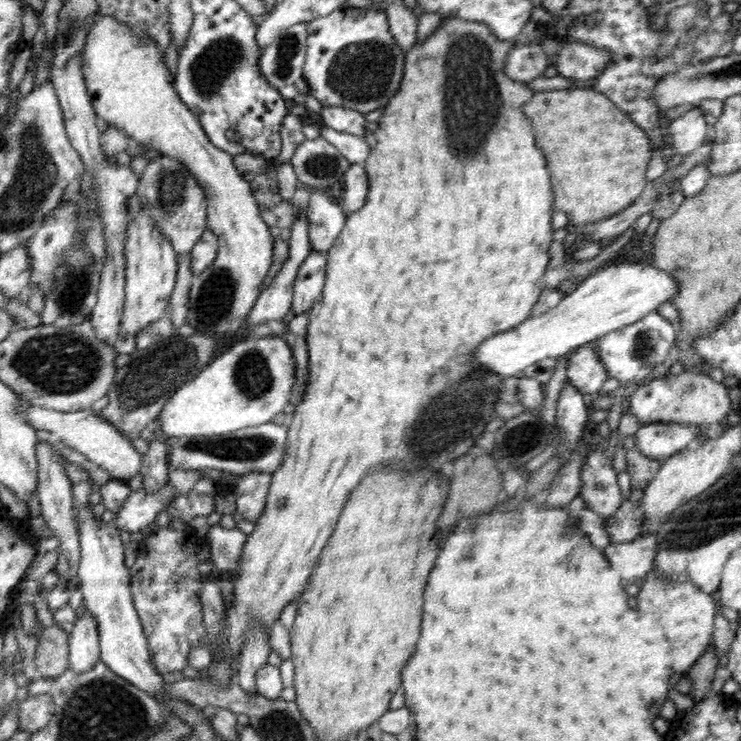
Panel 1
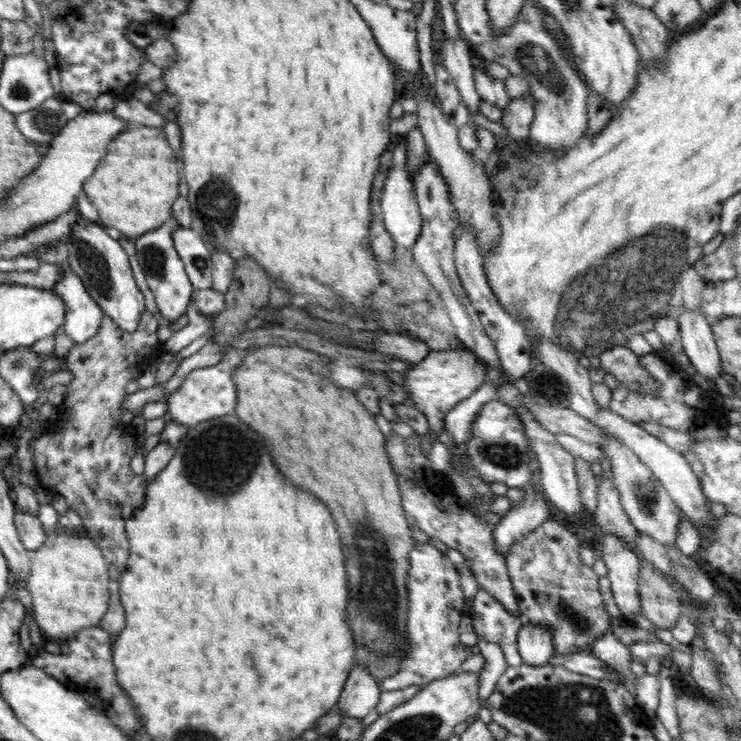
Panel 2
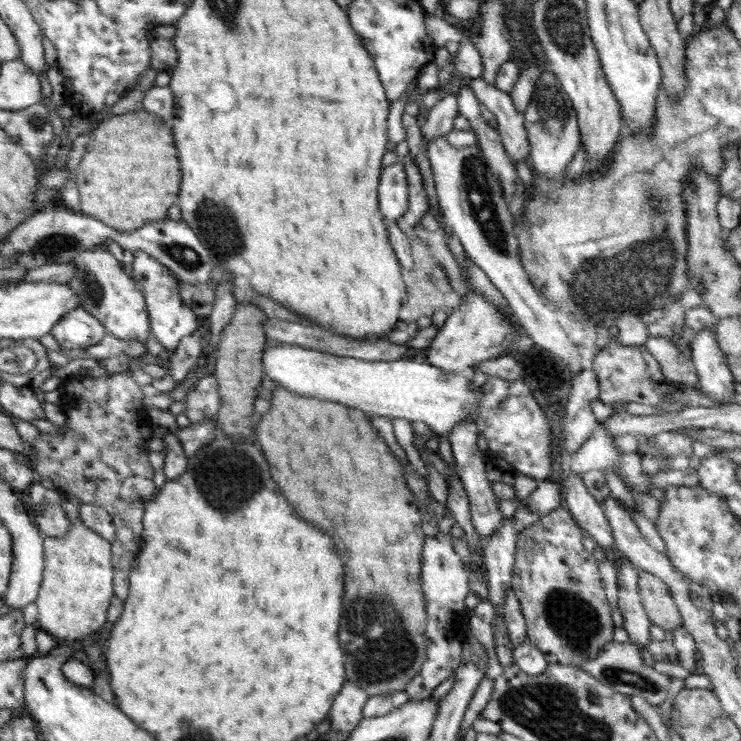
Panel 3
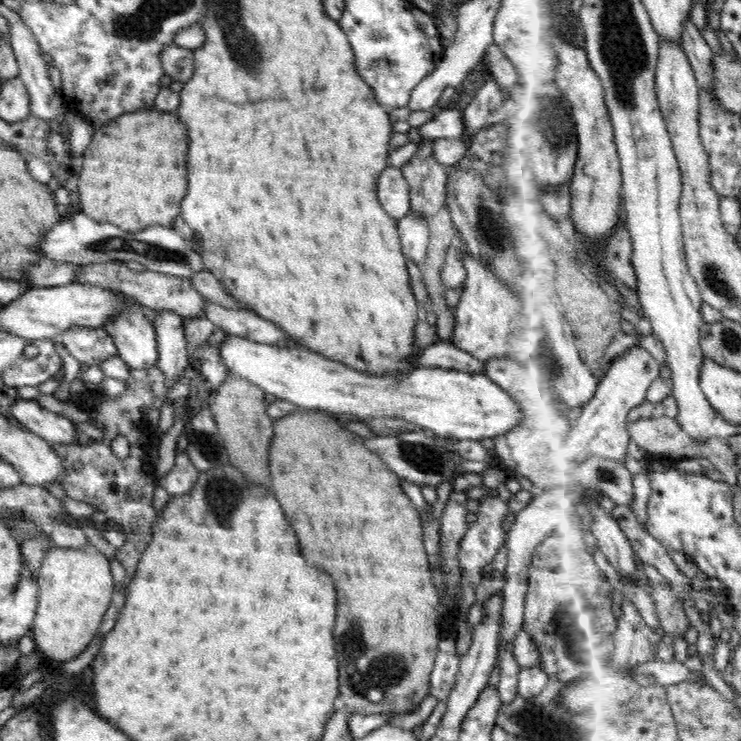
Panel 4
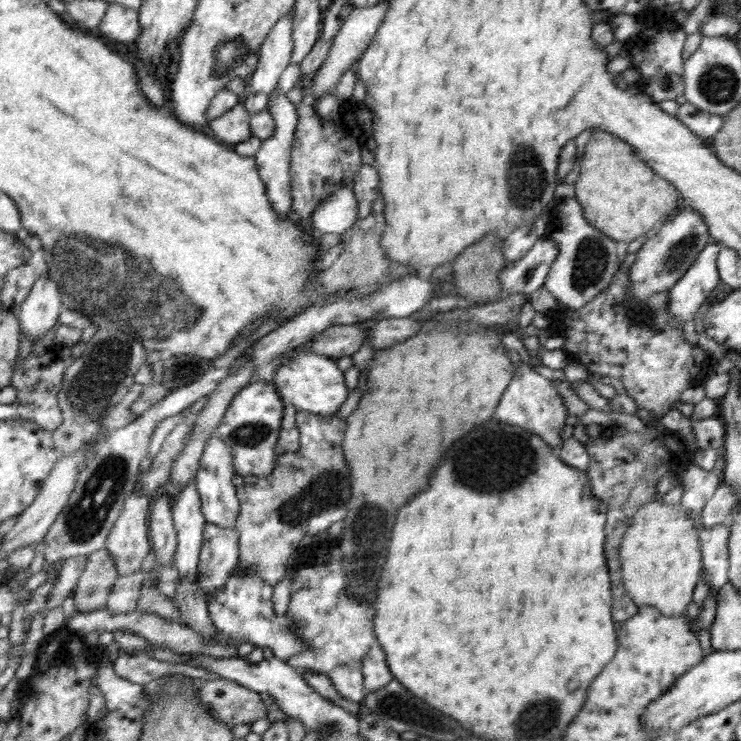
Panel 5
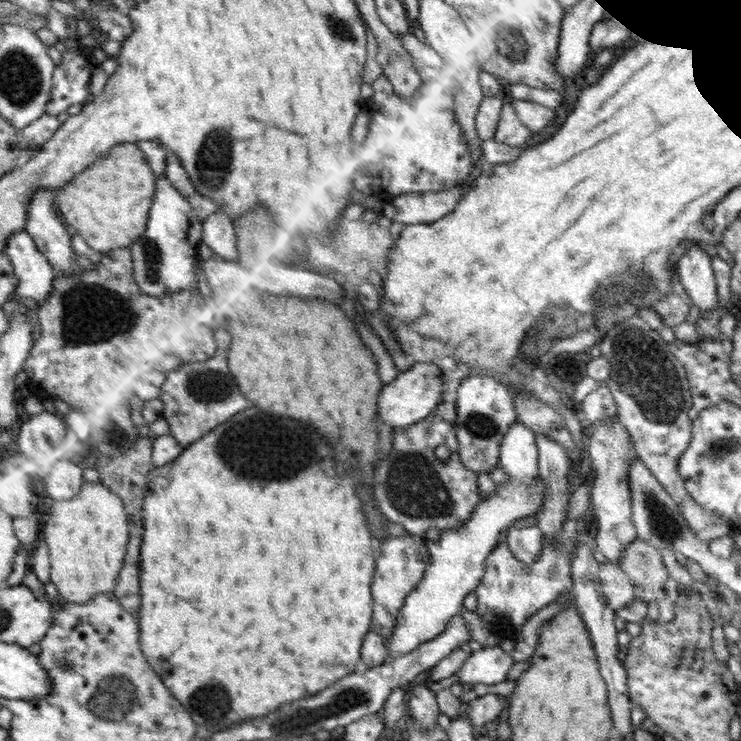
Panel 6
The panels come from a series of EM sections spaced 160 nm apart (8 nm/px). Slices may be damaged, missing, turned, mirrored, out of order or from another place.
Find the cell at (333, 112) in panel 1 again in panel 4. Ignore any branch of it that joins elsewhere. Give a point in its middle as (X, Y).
(476, 17)

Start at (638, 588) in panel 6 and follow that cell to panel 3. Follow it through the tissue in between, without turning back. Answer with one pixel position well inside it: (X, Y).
(656, 598)

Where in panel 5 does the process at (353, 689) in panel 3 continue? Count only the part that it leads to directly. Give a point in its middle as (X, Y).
(375, 675)

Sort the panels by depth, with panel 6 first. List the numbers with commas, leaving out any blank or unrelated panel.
6, 5, 2, 3, 4, 1

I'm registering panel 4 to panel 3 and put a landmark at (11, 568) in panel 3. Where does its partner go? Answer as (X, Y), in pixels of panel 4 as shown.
(12, 575)

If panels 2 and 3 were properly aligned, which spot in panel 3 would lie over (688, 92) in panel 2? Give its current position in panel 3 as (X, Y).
(667, 100)

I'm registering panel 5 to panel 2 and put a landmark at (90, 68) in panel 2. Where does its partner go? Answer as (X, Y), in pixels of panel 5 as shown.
(654, 64)

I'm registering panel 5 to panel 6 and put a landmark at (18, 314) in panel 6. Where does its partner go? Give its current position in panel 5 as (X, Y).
(718, 310)

